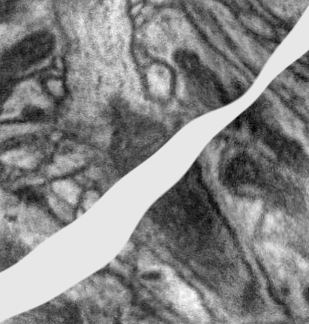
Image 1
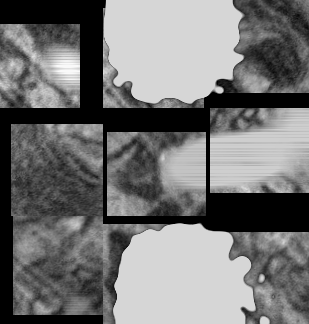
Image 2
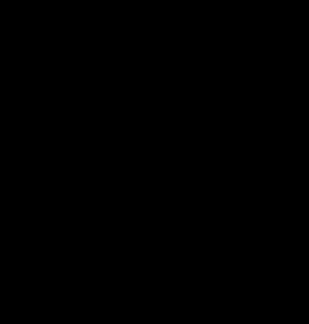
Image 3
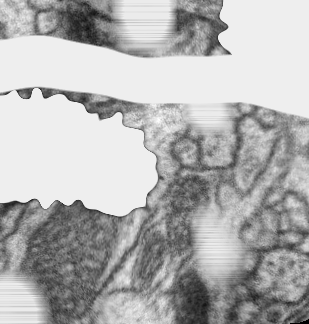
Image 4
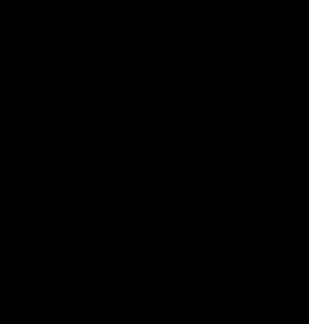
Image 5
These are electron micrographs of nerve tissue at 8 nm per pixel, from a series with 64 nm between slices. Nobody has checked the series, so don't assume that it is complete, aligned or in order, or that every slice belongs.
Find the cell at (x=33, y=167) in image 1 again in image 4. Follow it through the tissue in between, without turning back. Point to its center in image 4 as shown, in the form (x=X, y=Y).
(x=46, y=23)

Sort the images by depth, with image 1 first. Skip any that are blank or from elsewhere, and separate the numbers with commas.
1, 2, 4

